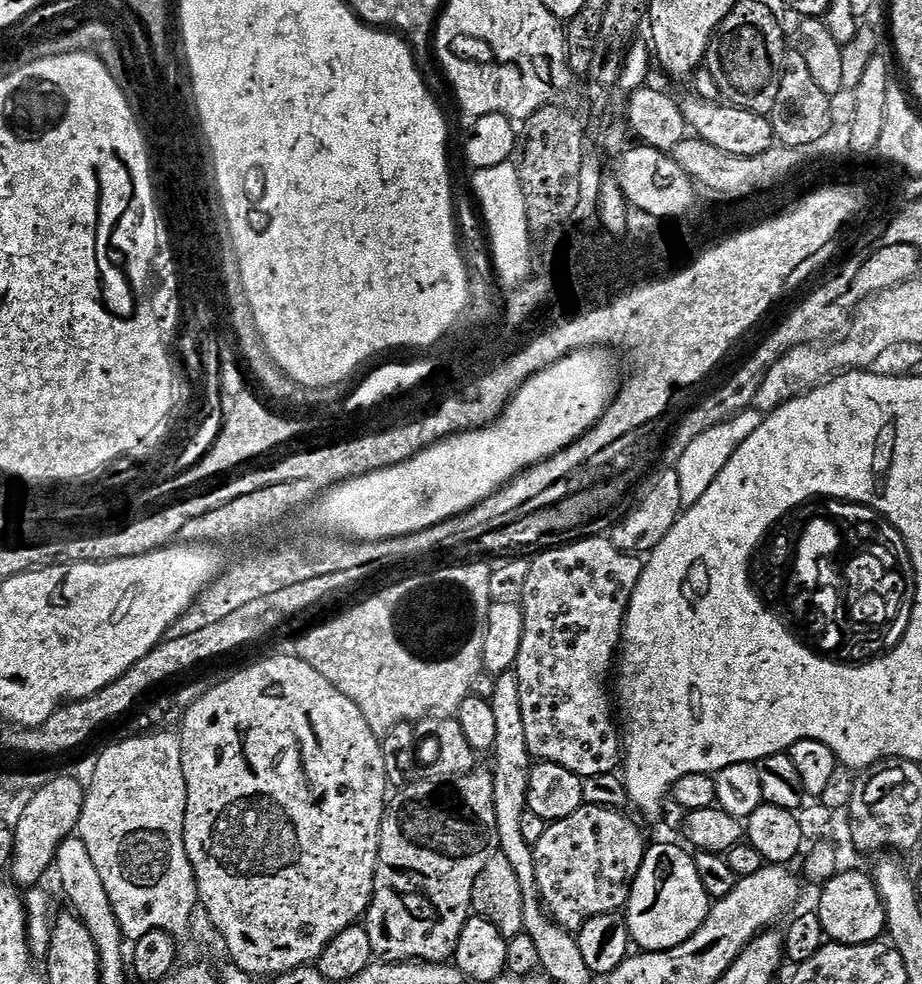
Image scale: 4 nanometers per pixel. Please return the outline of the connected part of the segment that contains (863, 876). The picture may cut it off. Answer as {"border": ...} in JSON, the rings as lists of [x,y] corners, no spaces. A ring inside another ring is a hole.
{"border":[[[841,871],[834,879],[823,885],[818,915],[824,935],[838,944],[870,944],[885,935],[888,922],[883,898],[876,889],[873,877],[864,872]]]}

